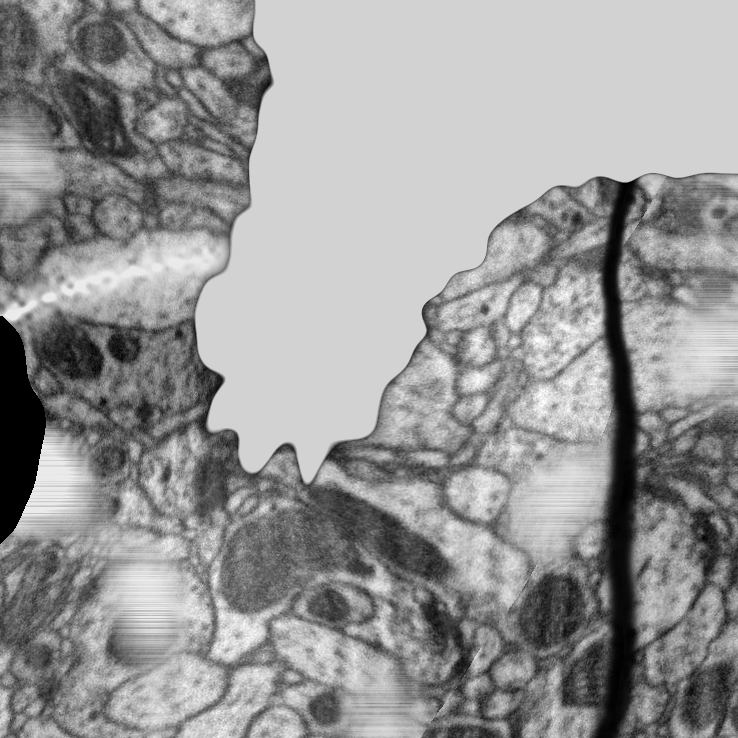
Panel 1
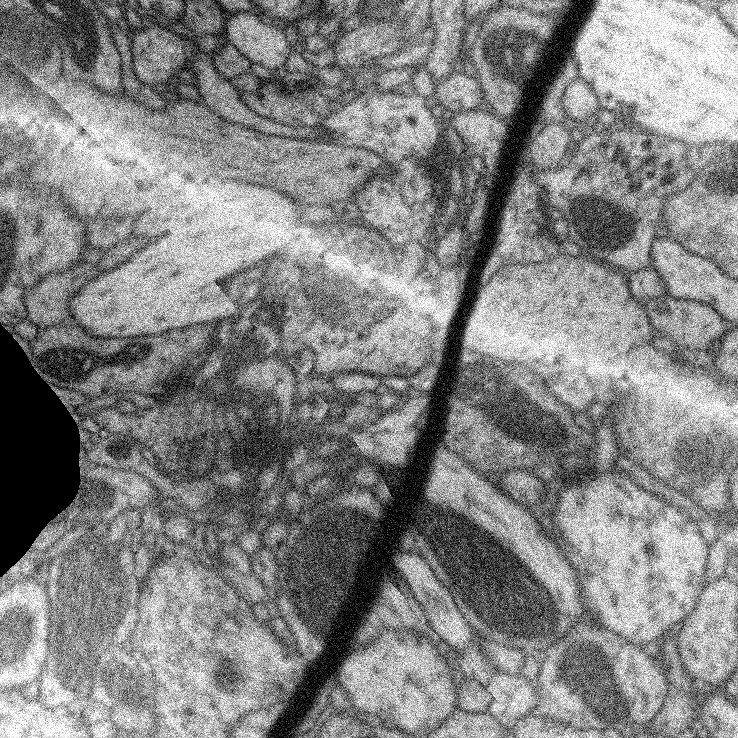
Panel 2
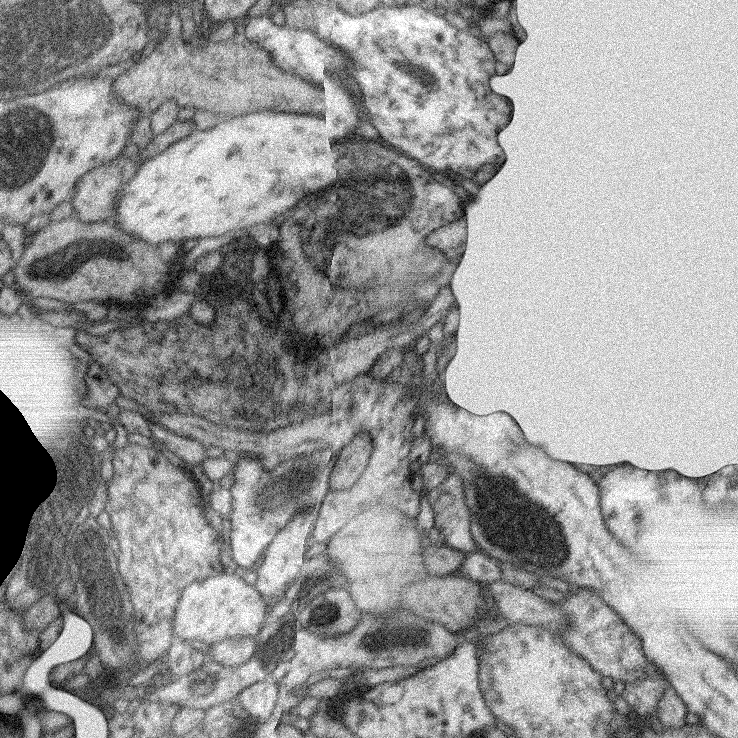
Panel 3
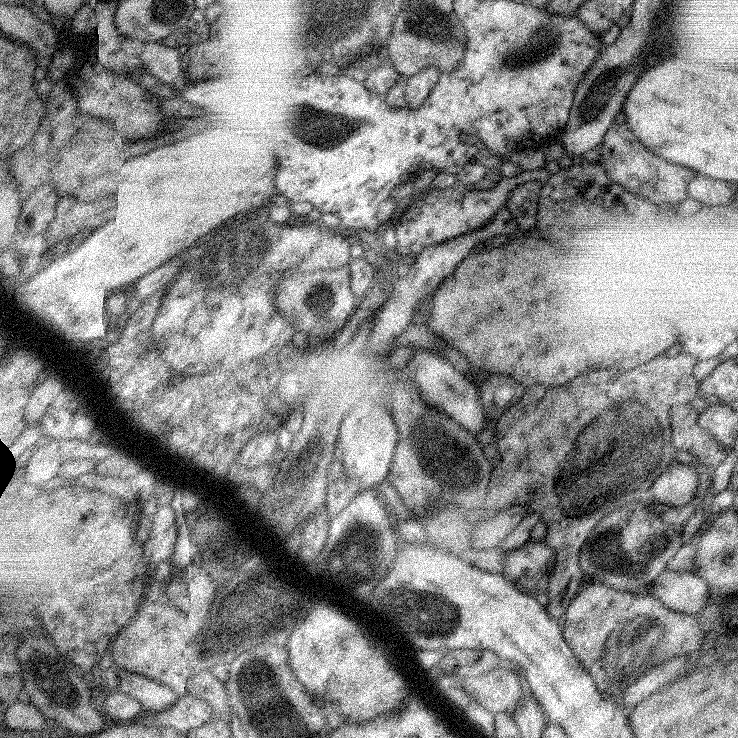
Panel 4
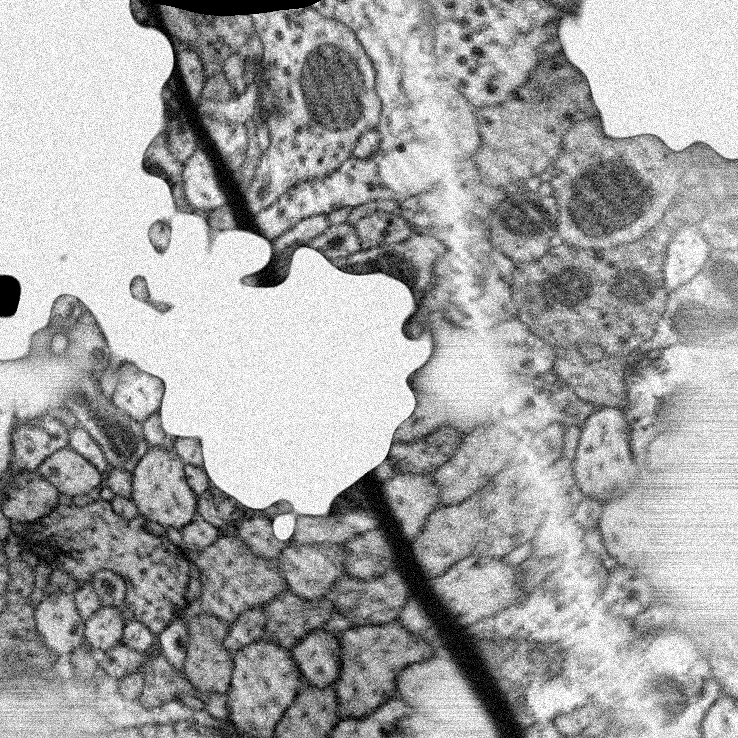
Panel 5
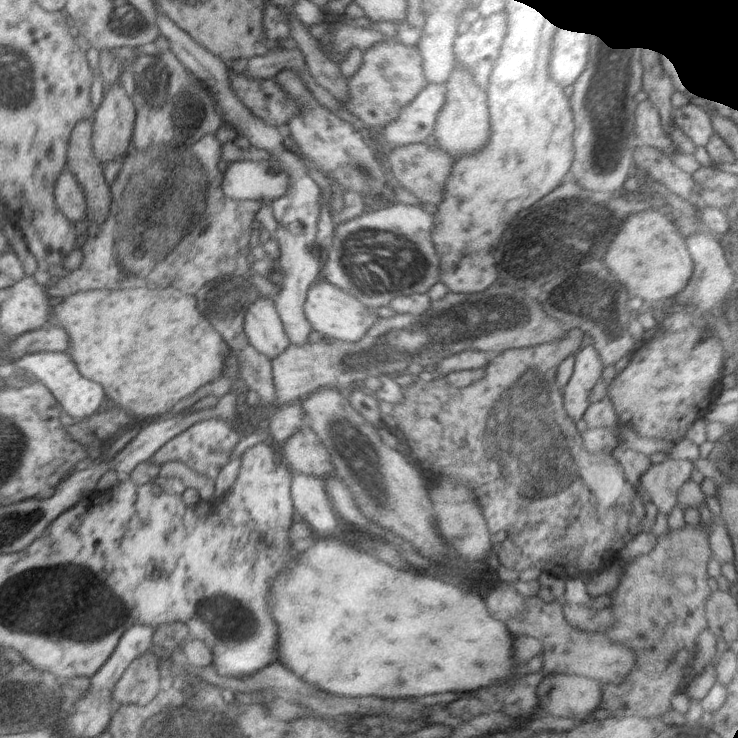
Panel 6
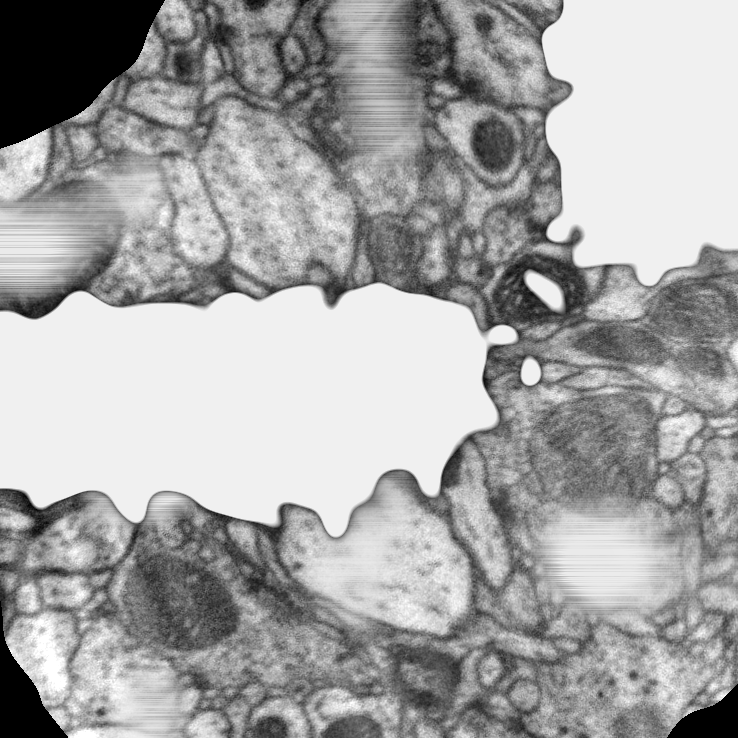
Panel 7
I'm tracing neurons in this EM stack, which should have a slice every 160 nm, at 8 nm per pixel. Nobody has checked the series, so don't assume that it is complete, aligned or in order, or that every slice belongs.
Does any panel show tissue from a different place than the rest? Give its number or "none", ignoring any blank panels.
5

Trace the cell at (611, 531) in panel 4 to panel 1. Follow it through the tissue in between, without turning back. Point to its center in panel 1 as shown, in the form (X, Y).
(700, 700)

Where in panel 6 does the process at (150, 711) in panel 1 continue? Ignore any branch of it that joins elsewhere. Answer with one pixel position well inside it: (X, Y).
(645, 249)

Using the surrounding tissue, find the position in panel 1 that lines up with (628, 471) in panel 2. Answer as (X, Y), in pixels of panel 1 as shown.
(641, 506)

